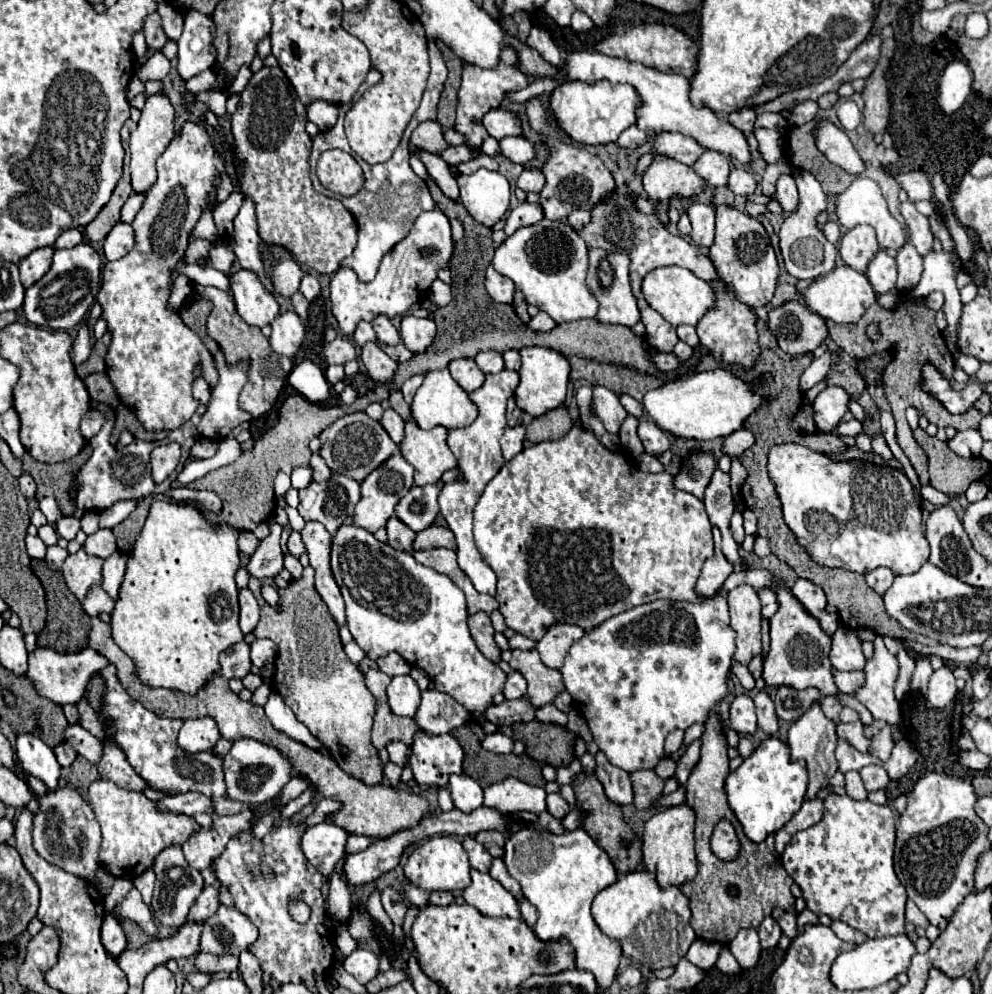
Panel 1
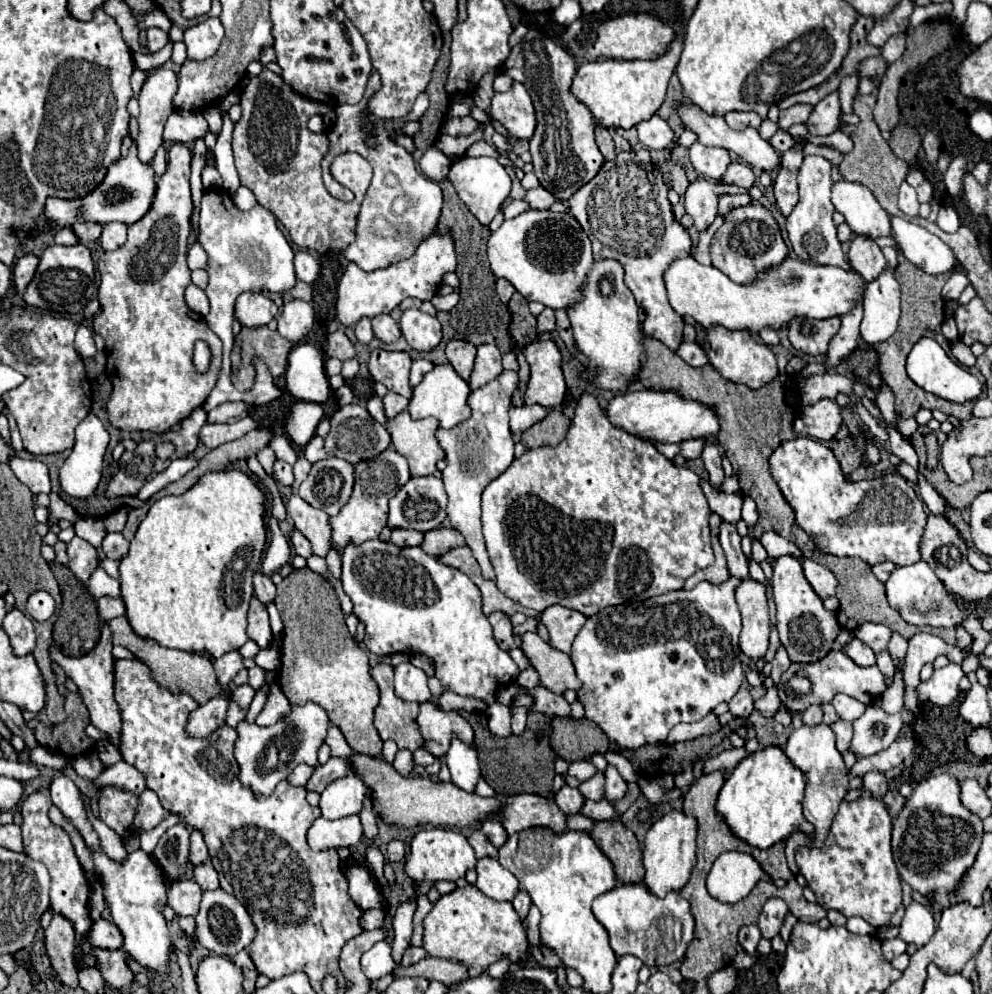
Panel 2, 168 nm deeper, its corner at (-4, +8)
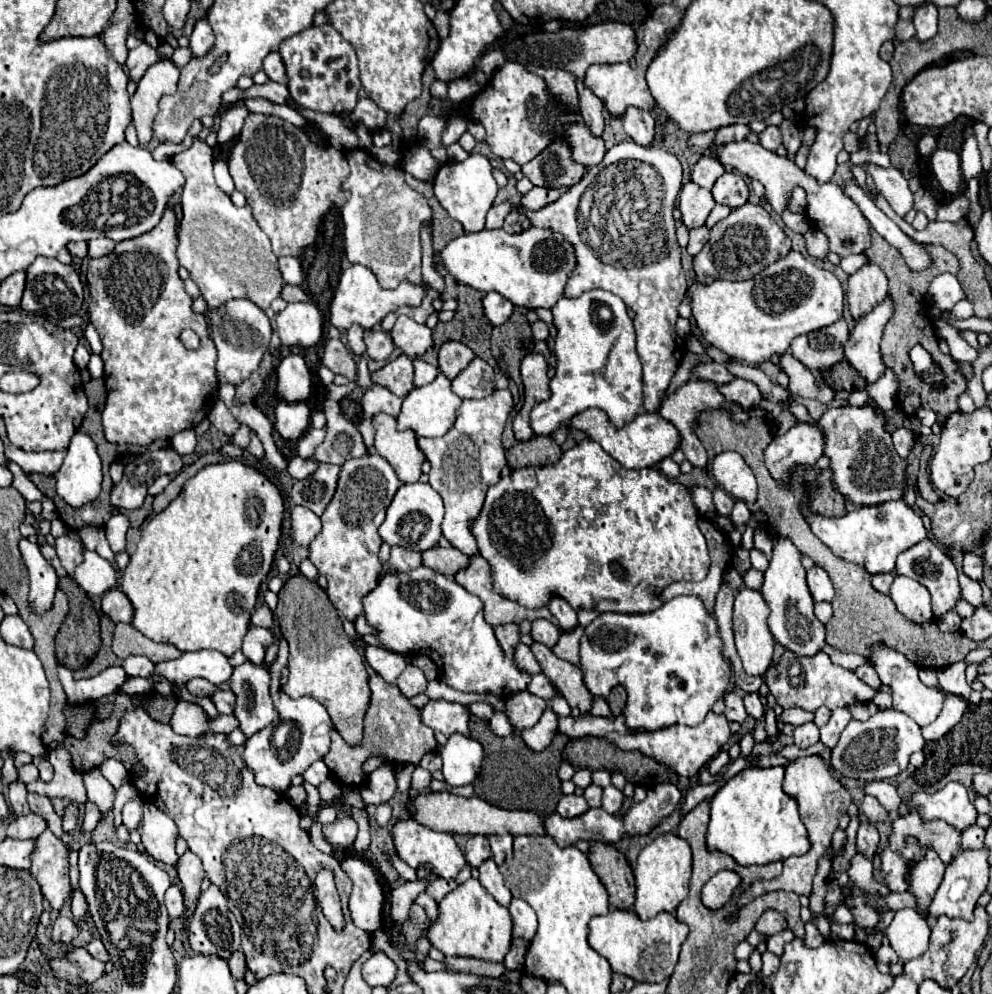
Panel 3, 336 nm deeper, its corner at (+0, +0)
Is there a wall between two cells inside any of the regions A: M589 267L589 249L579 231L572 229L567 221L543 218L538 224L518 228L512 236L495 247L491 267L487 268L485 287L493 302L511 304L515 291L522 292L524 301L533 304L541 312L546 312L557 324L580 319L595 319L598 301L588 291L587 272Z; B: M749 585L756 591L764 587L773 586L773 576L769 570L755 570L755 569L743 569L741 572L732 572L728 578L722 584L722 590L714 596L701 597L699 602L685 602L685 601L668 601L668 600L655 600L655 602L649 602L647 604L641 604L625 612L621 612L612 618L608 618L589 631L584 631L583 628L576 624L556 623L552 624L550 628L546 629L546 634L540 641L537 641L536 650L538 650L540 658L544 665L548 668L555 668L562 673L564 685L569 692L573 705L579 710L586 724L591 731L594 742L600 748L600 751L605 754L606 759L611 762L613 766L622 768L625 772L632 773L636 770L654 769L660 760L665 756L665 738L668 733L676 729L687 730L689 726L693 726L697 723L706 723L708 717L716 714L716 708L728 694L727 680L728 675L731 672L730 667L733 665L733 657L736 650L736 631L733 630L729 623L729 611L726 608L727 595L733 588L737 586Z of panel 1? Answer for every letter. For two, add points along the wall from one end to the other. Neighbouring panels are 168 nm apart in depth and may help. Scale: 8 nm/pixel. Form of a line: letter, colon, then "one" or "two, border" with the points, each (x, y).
A: two, border (491, 267), (499, 274), (508, 278), (515, 290)
B: two, border (585, 631), (569, 648), (559, 669)

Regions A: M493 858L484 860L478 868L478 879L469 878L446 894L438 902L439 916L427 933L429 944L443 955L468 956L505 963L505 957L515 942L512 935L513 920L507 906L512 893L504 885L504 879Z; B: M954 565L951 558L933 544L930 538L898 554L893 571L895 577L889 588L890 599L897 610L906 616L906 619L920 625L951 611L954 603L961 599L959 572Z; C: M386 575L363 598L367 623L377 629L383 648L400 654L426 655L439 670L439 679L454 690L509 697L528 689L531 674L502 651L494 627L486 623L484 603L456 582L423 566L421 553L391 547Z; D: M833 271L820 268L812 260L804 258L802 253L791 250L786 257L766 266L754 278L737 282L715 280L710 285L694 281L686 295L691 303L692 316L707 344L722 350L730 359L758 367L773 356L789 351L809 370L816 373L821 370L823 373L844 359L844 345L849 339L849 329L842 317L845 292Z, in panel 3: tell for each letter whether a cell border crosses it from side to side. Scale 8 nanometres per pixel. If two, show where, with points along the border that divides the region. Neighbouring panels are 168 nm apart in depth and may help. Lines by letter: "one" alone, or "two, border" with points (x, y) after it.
A: two, border (478, 879), (479, 883), (498, 902), (506, 906)
B: two, border (895, 575), (913, 577), (925, 587), (929, 593), (930, 606), (935, 618)
C: two, border (422, 565), (408, 571), (392, 572), (388, 570)
D: two, border (841, 317), (818, 330), (801, 333), (790, 343), (789, 350)

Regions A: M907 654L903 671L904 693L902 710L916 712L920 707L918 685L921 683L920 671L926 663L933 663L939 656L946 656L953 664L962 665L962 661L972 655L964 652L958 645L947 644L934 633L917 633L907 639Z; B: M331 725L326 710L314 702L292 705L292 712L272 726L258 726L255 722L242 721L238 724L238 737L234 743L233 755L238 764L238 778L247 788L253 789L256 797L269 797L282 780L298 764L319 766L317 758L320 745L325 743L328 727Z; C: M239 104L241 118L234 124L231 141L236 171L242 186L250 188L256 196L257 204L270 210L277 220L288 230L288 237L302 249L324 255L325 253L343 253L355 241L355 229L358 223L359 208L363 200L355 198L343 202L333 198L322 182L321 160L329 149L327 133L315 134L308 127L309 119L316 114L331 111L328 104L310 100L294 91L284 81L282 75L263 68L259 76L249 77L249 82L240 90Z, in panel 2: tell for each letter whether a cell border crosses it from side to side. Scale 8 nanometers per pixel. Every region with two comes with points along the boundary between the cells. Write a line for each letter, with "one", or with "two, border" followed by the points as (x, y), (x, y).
A: one
B: one
C: one

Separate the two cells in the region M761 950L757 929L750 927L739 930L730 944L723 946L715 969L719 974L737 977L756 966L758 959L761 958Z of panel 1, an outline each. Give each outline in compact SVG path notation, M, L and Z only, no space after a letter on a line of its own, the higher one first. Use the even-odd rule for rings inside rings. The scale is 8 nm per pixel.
M750 927L739 930L727 948L732 952L743 971L754 968L758 959L761 958L762 950L757 929Z
M727 945L723 946L723 950L720 951L720 957L716 962L715 969L719 974L723 973L729 977L737 977L744 972Z

